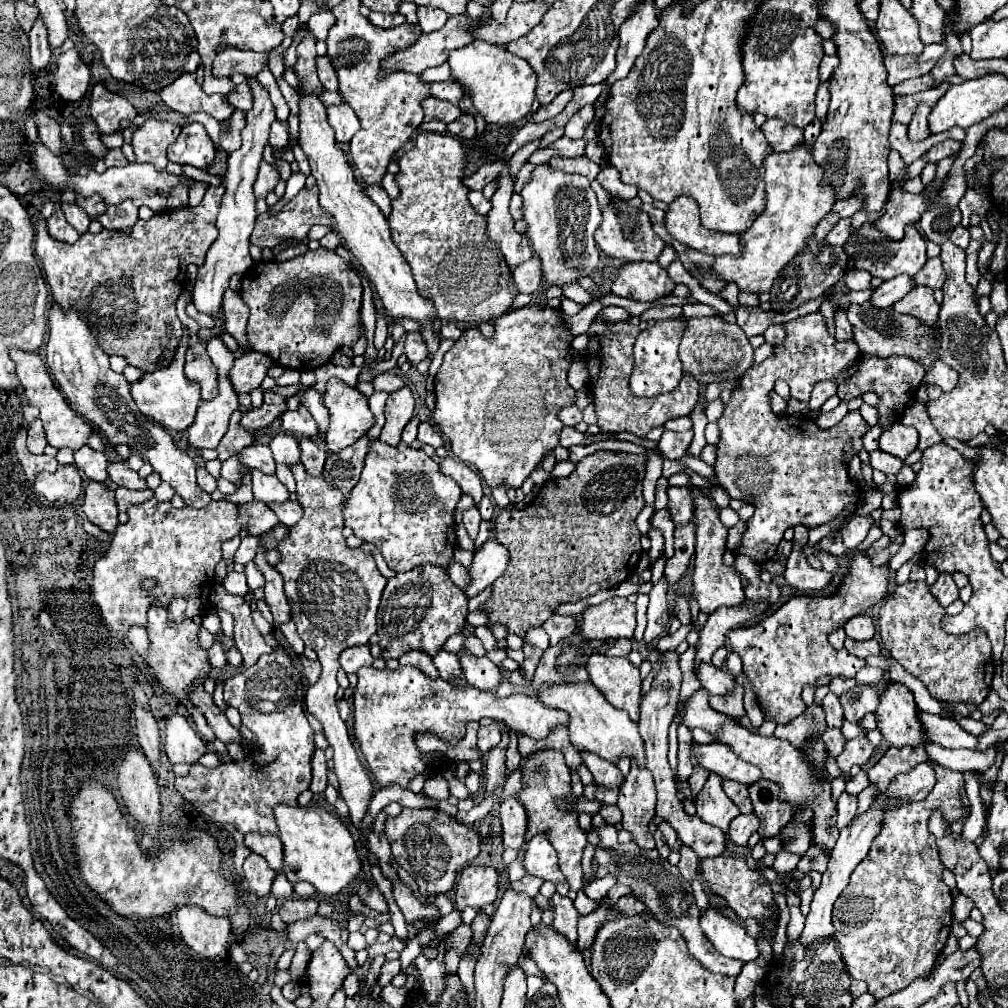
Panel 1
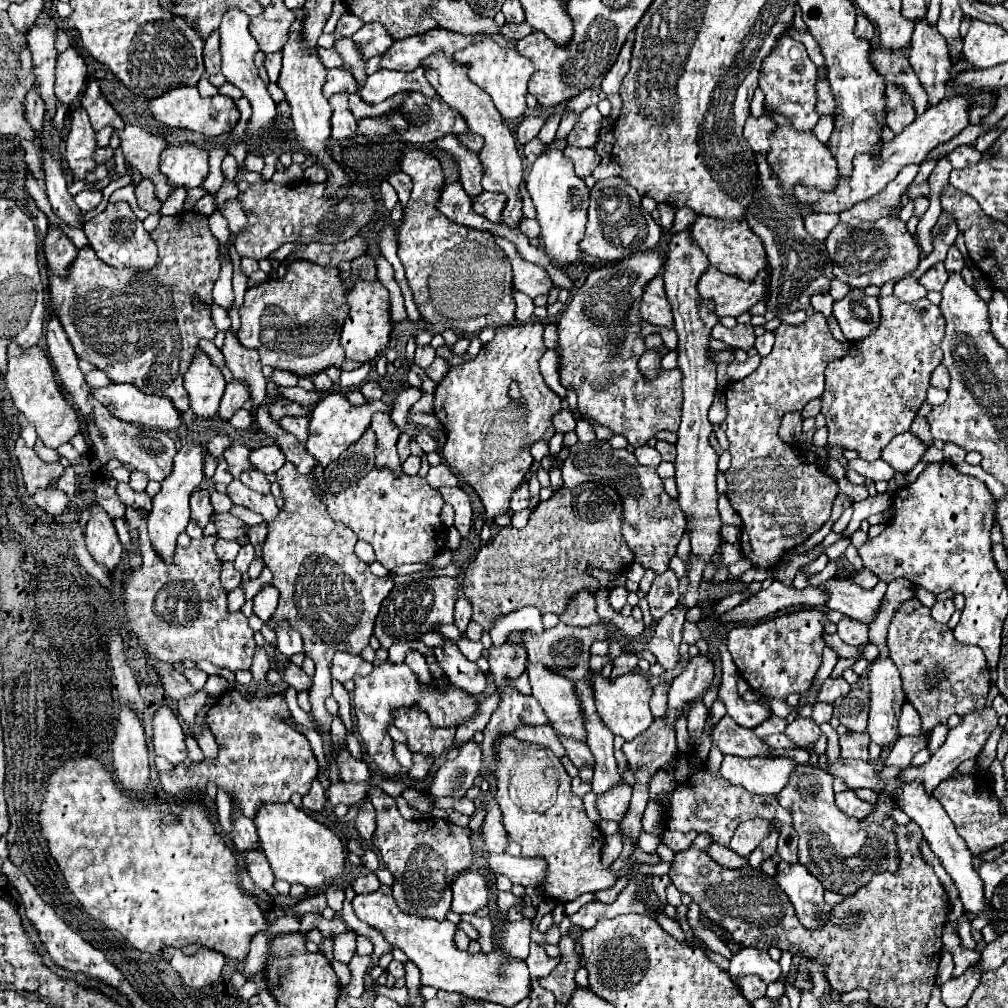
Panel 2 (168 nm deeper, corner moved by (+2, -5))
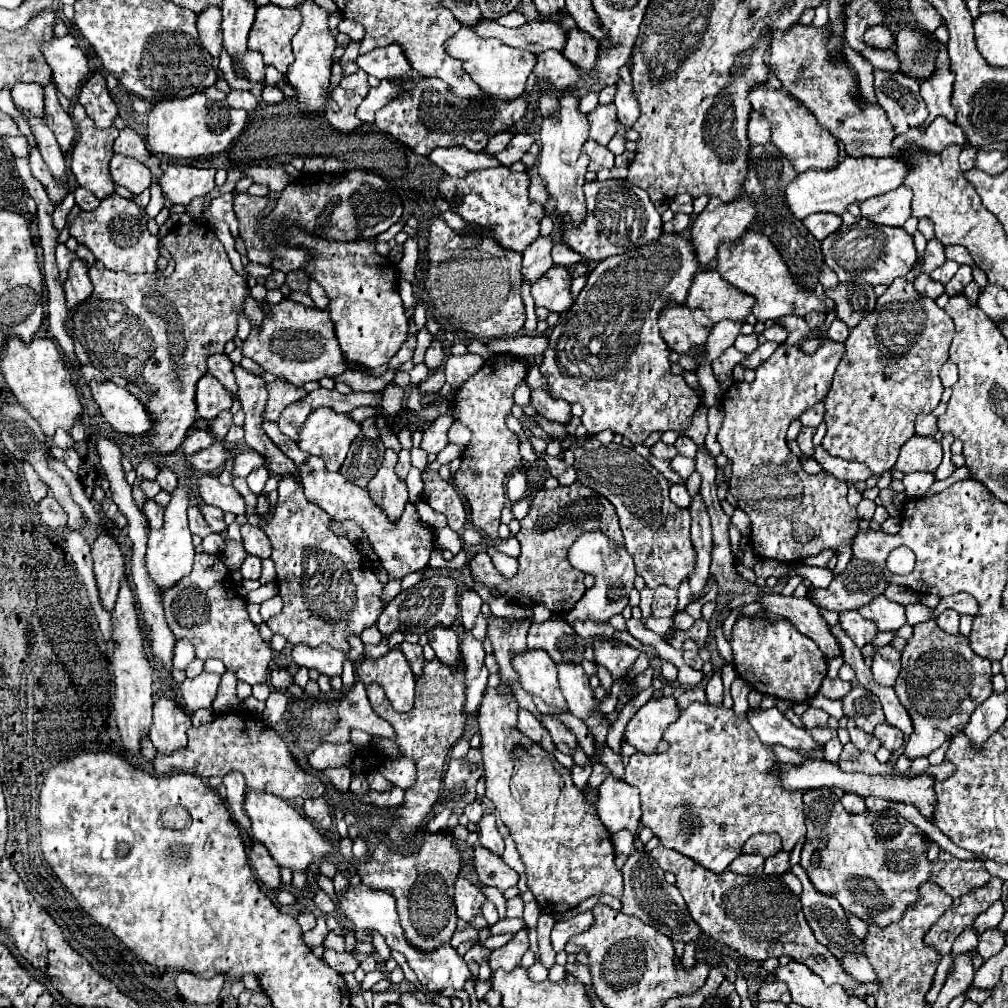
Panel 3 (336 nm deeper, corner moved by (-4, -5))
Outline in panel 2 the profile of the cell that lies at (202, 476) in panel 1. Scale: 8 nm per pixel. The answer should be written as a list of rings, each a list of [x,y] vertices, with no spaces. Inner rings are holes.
[[[199,488],[191,494],[191,518],[199,522],[201,528],[205,528],[205,524],[211,520],[213,514],[213,506],[209,500],[209,492],[205,488]]]

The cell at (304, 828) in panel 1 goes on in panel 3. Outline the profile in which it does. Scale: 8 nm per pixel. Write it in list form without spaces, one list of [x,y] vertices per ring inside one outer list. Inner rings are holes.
[[[247,790],[245,792],[245,812],[251,820],[253,838],[267,846],[269,854],[275,858],[279,866],[291,868],[291,870],[307,870],[311,864],[317,864],[323,858],[331,856],[333,844],[311,824],[309,818],[299,814],[295,808],[291,808],[283,798]]]

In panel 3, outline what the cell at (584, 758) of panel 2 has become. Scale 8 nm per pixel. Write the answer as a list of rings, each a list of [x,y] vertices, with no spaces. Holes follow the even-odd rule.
[[[543,714],[541,716],[541,724],[547,728],[547,732],[551,734],[551,740],[555,744],[555,748],[563,754],[573,754],[575,748],[577,748],[577,740],[573,736],[573,732],[569,728],[565,728],[563,722],[559,722],[555,716],[549,716],[549,714]]]

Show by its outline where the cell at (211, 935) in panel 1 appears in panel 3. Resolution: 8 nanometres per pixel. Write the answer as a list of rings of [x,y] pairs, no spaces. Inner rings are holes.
[[[181,972],[177,978],[175,978],[175,986],[179,990],[179,994],[189,1000],[189,1002],[195,1002],[195,1004],[211,1004],[219,998],[219,992],[223,988],[223,974],[211,978],[211,980],[203,980],[201,976],[197,974],[191,974],[191,972]]]

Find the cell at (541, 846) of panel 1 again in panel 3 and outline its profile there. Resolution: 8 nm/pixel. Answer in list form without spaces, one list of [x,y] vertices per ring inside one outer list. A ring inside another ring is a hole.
[[[475,846],[473,848],[473,866],[475,872],[479,876],[479,882],[483,886],[495,886],[501,892],[515,886],[519,876],[513,868],[509,868],[499,856],[495,856],[493,852],[487,852],[487,848],[483,846]]]

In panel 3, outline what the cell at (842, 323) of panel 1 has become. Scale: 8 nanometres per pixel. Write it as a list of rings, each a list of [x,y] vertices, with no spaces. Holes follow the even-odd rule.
[[[833,320],[833,324],[831,324],[829,330],[827,330],[827,336],[829,336],[831,340],[835,340],[835,342],[845,342],[847,336],[849,336],[849,328],[847,328],[847,324],[843,324],[841,320]]]

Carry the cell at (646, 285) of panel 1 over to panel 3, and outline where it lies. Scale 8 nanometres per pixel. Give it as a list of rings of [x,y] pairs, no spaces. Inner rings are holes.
[[[667,304],[659,316],[661,338],[677,354],[691,356],[691,348],[705,348],[707,336],[713,328],[713,320],[703,316],[701,310],[689,310],[685,306]]]

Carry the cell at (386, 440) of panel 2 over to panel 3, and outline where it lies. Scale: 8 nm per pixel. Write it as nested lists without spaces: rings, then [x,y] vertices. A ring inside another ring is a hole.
[[[387,450],[383,466],[375,474],[375,478],[367,484],[371,500],[375,500],[375,504],[387,514],[391,522],[399,520],[409,500],[405,482],[401,482],[395,474],[395,464],[397,464],[397,454],[393,450]]]

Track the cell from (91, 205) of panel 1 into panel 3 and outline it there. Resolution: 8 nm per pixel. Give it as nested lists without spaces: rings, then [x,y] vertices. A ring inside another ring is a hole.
[[[77,188],[75,190],[75,204],[81,208],[81,210],[95,210],[99,206],[99,200],[95,196],[91,196],[91,192],[87,192],[85,188]]]

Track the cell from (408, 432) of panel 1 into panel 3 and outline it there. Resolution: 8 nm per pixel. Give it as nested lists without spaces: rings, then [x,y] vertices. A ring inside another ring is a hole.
[[[401,450],[399,452],[399,460],[395,464],[395,474],[399,476],[399,480],[407,478],[407,472],[411,468],[411,460],[409,460],[409,450]]]

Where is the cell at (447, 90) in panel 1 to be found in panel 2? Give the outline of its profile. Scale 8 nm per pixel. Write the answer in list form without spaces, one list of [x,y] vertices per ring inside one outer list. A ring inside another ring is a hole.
[[[421,66],[415,68],[413,72],[397,72],[397,70],[381,68],[367,78],[367,82],[359,90],[359,94],[365,102],[377,104],[403,90],[415,90],[429,98],[439,98],[433,92],[433,86],[425,80],[425,68],[421,68]]]

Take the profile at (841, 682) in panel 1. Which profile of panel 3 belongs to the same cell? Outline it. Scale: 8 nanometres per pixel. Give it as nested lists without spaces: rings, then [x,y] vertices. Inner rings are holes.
[[[825,678],[821,684],[819,694],[823,694],[825,698],[843,698],[847,692],[851,690],[851,682],[843,682],[841,678]]]

